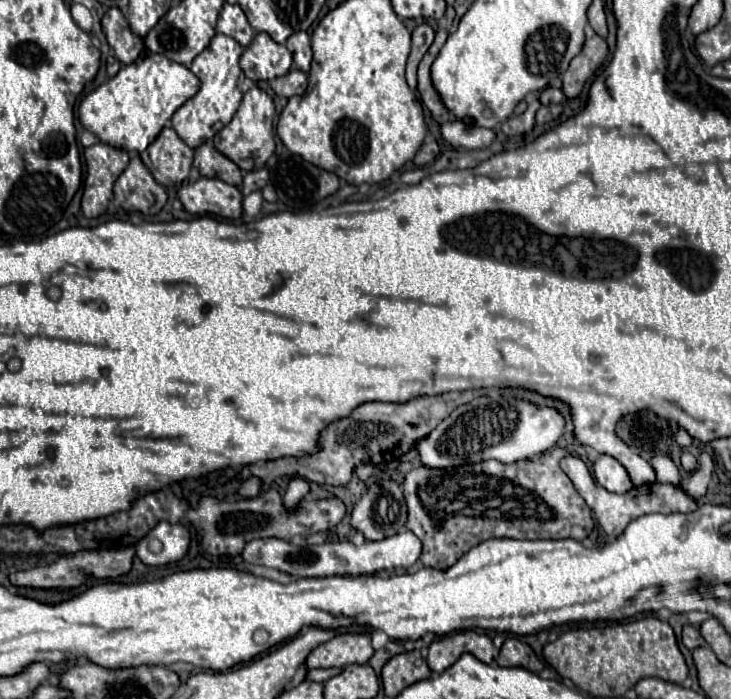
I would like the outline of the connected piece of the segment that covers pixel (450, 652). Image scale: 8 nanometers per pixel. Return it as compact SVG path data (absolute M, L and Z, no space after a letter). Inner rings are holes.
M464 630L464 632L448 634L440 640L434 640L430 644L430 652L428 652L428 666L432 672L442 674L466 652L486 664L492 664L494 656L496 656L494 644L486 634L478 634L474 630Z

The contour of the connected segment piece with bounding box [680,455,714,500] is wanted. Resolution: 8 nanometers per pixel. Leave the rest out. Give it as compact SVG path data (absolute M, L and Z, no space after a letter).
M700 455L698 462L698 470L692 472L688 478L682 480L682 488L692 496L692 498L700 498L706 494L708 485L711 481L714 470L714 462L710 455Z

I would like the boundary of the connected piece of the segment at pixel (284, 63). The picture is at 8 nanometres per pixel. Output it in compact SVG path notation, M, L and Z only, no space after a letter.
M258 32L252 44L244 50L240 68L254 82L270 82L274 78L286 76L292 70L292 54L288 54L288 48L274 42L268 34Z

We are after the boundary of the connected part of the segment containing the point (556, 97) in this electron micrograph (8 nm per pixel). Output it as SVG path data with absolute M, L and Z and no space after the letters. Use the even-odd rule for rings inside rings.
M544 88L542 92L540 92L540 102L542 104L560 104L560 100L564 98L564 94L562 94L562 90L558 90L558 88Z

